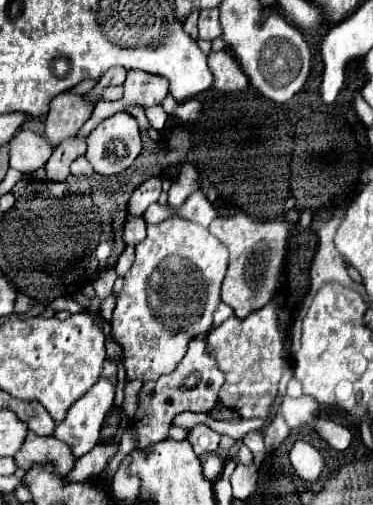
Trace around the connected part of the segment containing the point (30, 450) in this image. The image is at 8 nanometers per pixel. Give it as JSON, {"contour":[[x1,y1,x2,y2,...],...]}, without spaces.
{"contour":[[30,433,26,440,24,440,24,446,18,450,16,454,16,464,18,468,24,468,24,470,30,470,32,466,44,466,44,464,52,464,54,466,54,474,58,476,66,476,76,458,72,456,70,448,60,442,53,436,38,436]]}

